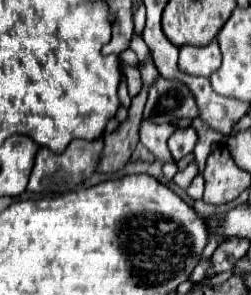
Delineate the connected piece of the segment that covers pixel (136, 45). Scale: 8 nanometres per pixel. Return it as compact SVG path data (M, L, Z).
M133 34L133 38L131 38L131 46L129 46L137 56L139 56L139 64L143 62L143 58L147 56L147 44L143 42L143 36L141 34Z

